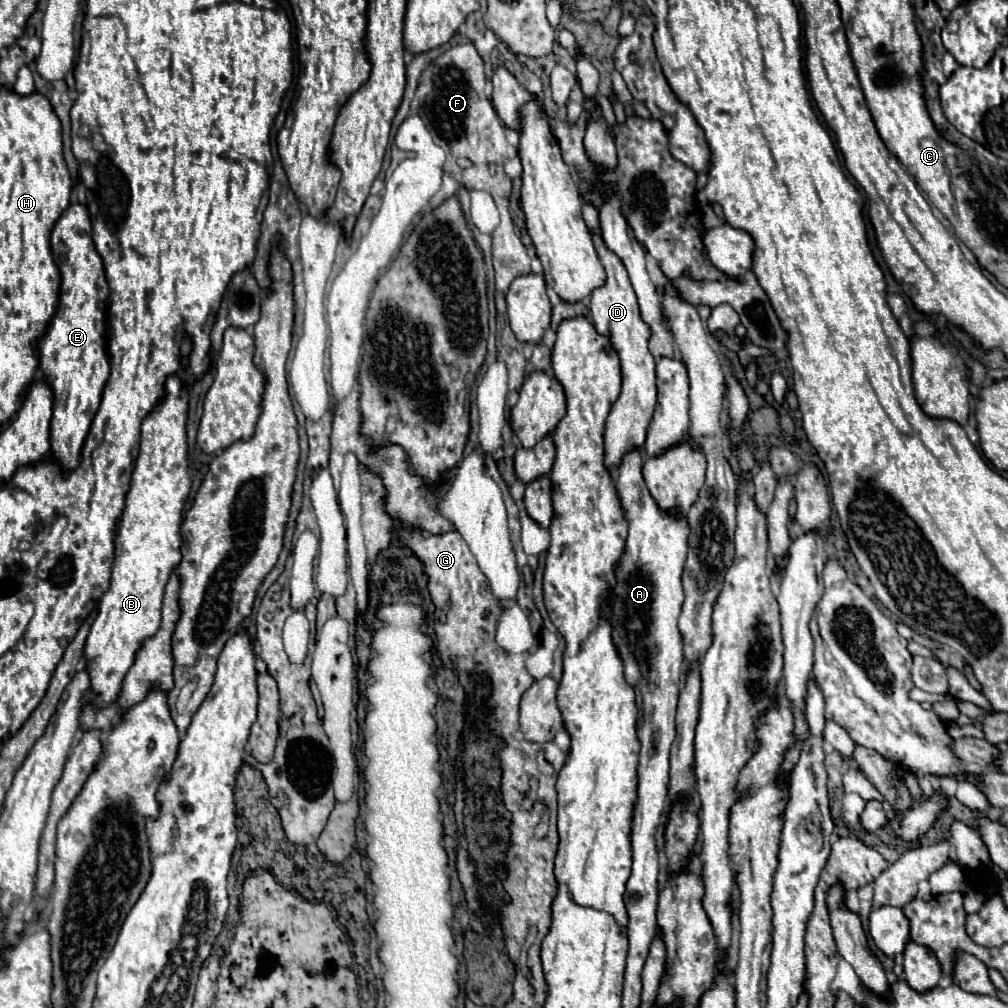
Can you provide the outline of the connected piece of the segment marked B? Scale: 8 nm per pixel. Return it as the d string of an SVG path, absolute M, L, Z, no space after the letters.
M176 374L168 376L164 396L156 408L142 420L140 454L132 472L132 486L126 496L126 508L116 536L116 560L112 568L110 588L100 598L98 618L86 640L86 658L94 658L90 680L94 682L94 704L108 706L116 700L122 680L134 662L138 646L144 638L156 634L160 626L160 608L164 586L182 560L182 512L190 494L188 474L188 392L190 388Z

